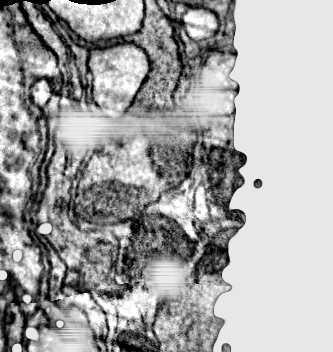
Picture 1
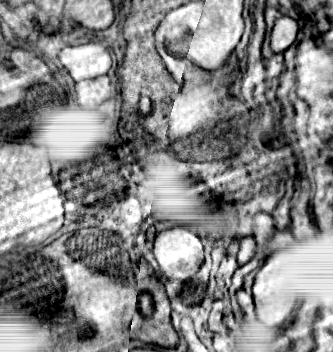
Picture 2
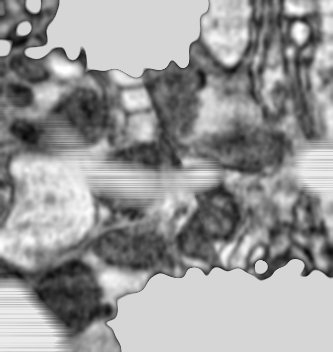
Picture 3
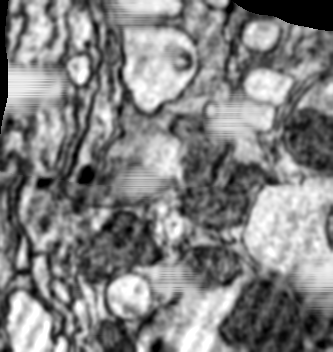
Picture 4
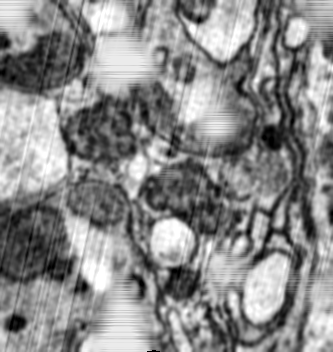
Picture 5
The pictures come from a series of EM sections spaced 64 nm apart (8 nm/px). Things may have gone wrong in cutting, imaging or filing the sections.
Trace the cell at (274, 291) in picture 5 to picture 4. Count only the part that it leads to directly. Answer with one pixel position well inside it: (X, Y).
(28, 327)

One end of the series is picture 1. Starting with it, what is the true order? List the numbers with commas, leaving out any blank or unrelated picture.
1, 3, 4, 5, 2

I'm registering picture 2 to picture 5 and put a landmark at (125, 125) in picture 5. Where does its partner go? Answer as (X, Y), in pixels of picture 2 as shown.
(117, 168)

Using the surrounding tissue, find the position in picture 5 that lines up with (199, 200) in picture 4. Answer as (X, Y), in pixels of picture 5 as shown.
(119, 135)

